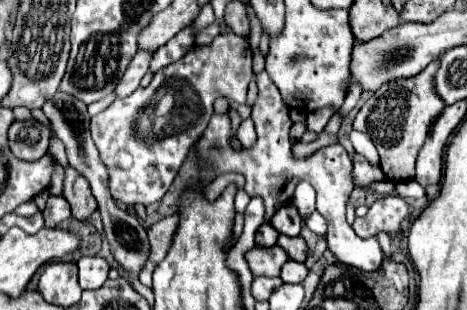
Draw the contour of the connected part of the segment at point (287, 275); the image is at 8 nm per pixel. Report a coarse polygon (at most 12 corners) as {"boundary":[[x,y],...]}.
{"boundary":[[294,260],[282,266],[280,278],[294,284],[308,274],[304,264]]}

